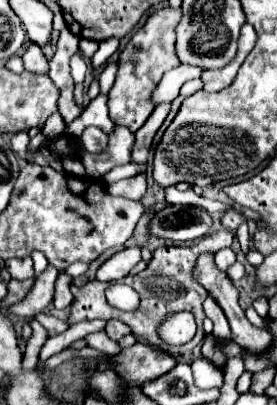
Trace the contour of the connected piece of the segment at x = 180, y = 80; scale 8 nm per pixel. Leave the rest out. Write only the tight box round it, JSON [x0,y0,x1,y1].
[150,65,200,107]

